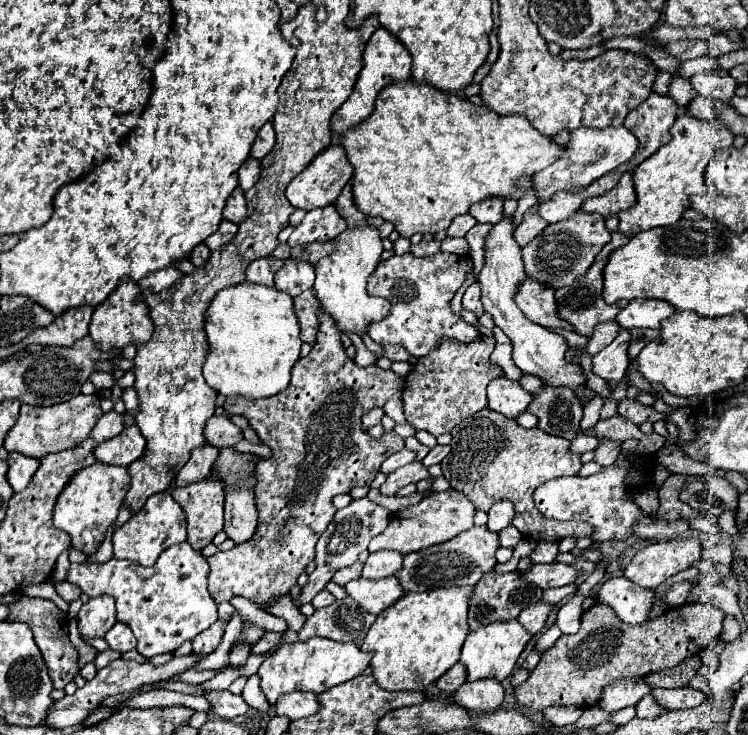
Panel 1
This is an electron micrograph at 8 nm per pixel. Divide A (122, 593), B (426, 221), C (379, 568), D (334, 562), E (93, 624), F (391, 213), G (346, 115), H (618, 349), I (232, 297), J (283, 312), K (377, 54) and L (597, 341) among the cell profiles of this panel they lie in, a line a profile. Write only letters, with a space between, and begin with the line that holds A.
A
B F
C
D
E
G K
H
I J
L

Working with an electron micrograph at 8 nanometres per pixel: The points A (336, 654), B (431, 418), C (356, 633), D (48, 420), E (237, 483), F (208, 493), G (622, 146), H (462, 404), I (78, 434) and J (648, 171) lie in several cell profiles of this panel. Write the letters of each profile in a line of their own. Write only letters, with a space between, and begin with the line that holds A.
A
B H
C
D I
E
F
G
J

